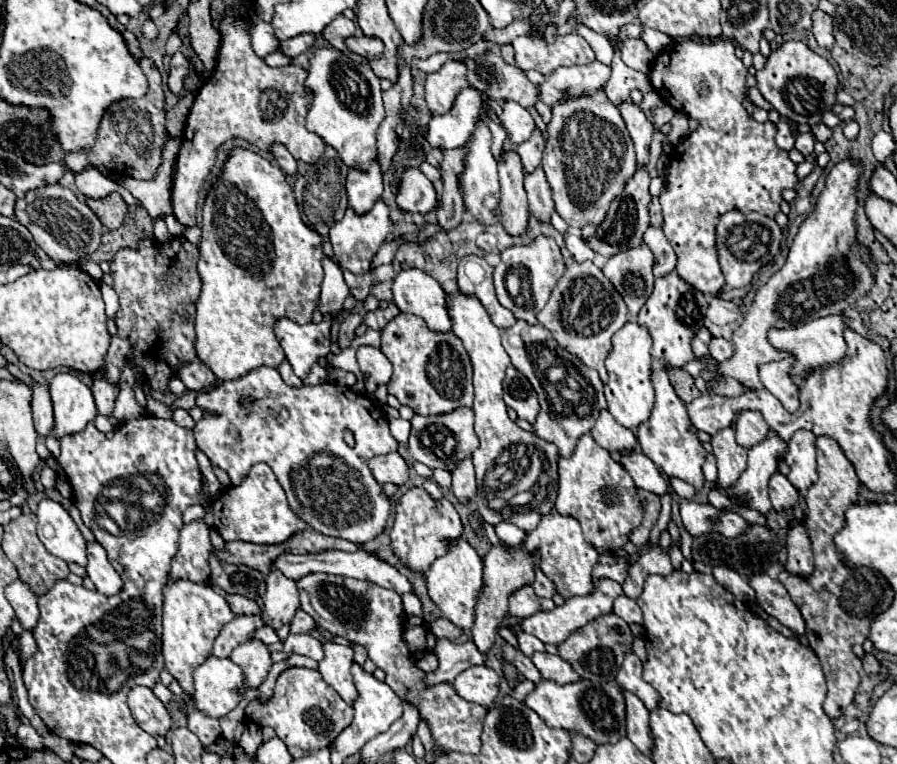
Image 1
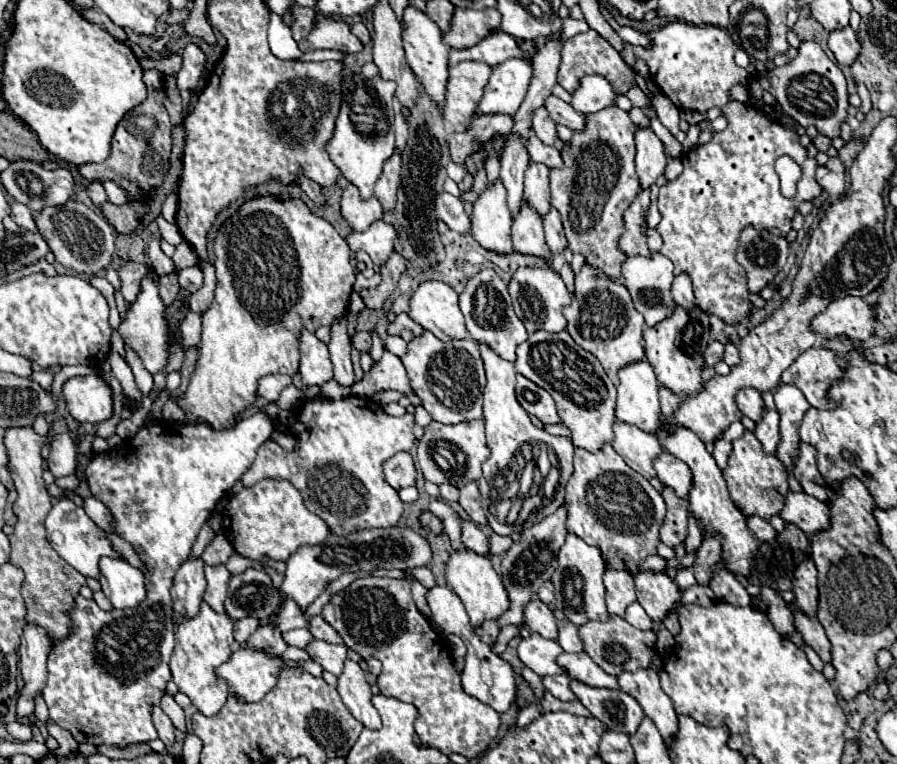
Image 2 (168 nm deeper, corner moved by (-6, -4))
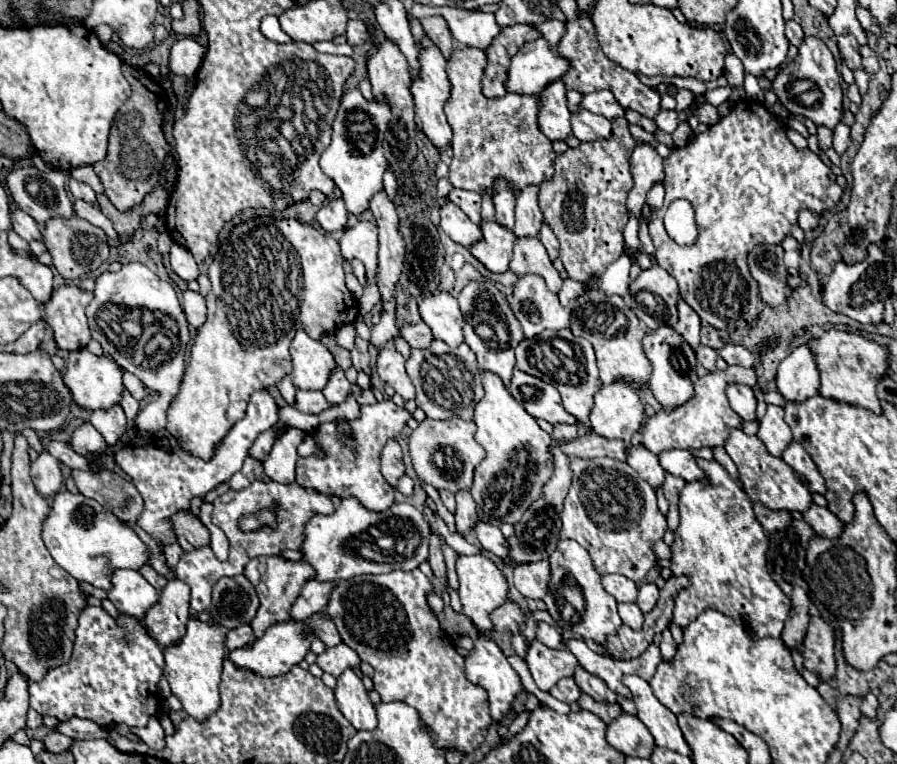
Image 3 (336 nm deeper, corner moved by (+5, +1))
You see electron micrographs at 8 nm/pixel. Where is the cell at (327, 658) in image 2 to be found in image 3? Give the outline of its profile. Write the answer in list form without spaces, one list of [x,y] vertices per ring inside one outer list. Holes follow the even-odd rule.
[[[337,644],[317,656],[317,664],[323,668],[323,672],[329,672],[337,678],[345,668],[359,668],[361,660],[357,652],[351,650],[347,644]]]

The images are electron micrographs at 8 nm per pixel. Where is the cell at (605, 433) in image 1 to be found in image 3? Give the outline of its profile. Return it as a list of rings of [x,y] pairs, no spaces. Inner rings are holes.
[[[633,446],[629,450],[629,458],[627,458],[627,464],[653,488],[659,488],[665,480],[665,470],[661,468],[659,460],[655,454],[651,454],[647,448],[643,446]]]

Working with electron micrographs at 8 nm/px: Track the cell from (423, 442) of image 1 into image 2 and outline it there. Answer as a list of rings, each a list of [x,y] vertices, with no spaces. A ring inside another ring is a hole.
[[[484,419],[458,423],[458,425],[442,425],[432,421],[424,427],[424,437],[418,441],[418,465],[424,477],[436,485],[450,483],[456,487],[466,485],[468,481],[480,479],[480,465],[490,455],[484,439]]]

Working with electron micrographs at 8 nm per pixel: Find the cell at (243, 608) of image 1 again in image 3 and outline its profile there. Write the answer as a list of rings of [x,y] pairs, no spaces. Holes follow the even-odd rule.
[[[241,624],[239,628],[231,630],[227,634],[227,640],[225,640],[225,646],[229,652],[237,650],[237,648],[249,648],[249,644],[253,644],[255,636],[253,636],[253,630],[249,624]]]

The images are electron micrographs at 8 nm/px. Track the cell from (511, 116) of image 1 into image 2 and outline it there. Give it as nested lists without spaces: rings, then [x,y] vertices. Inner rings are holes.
[[[544,107],[536,109],[532,117],[532,131],[544,145],[552,145],[556,139],[556,123],[548,117],[548,111]]]

